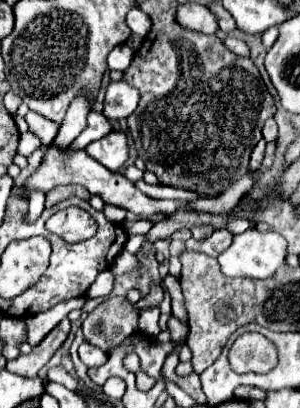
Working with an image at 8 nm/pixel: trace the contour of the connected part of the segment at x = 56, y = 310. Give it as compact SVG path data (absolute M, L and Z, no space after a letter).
M70 299L64 301L60 305L54 305L50 311L44 313L36 313L32 317L26 319L26 327L28 327L28 343L32 347L36 347L72 309L82 309L82 305L86 303L86 299Z

